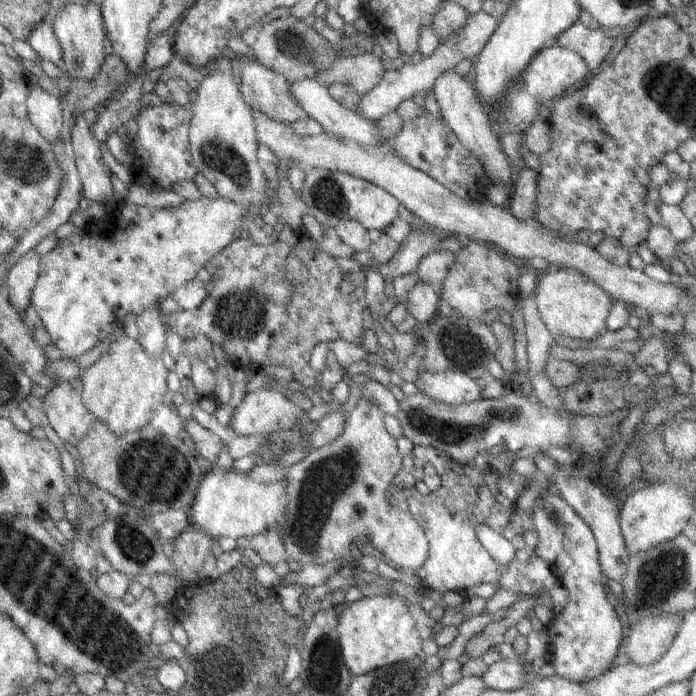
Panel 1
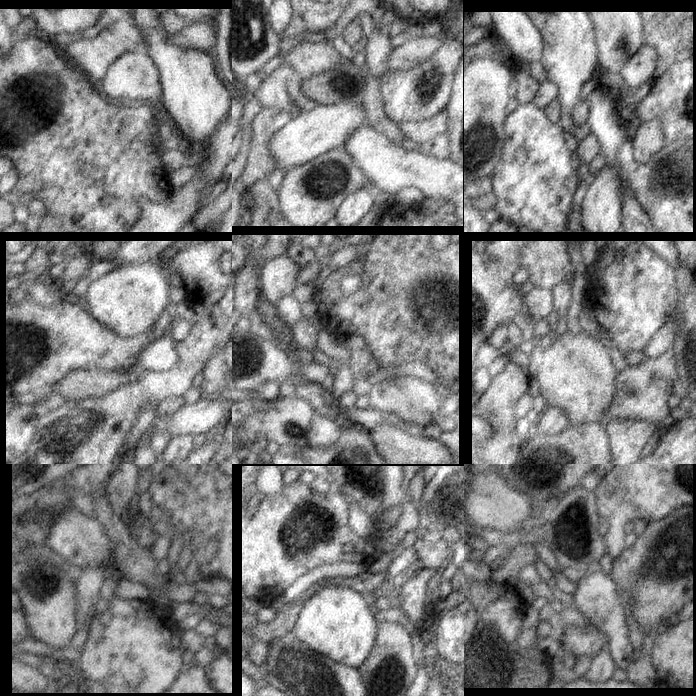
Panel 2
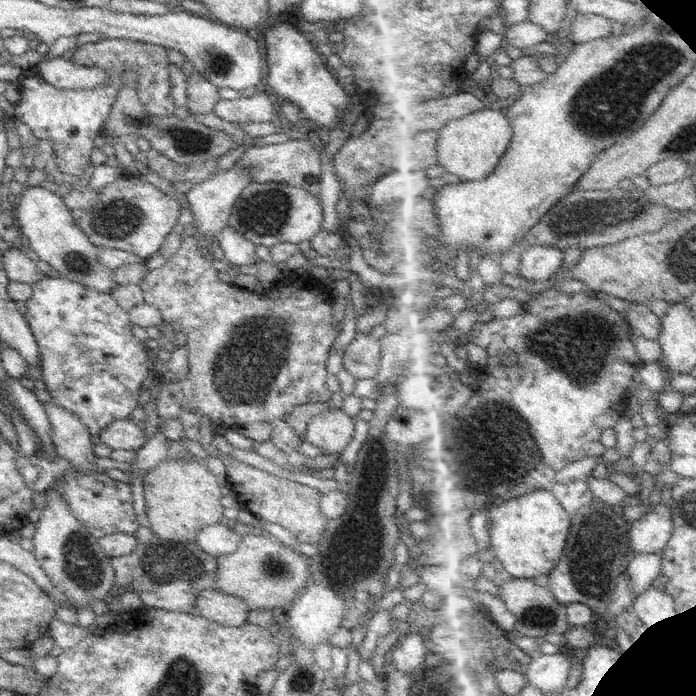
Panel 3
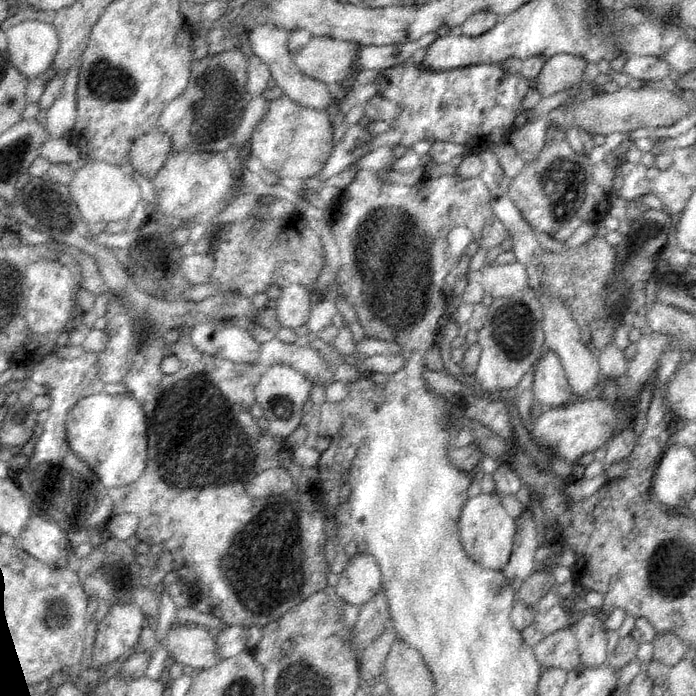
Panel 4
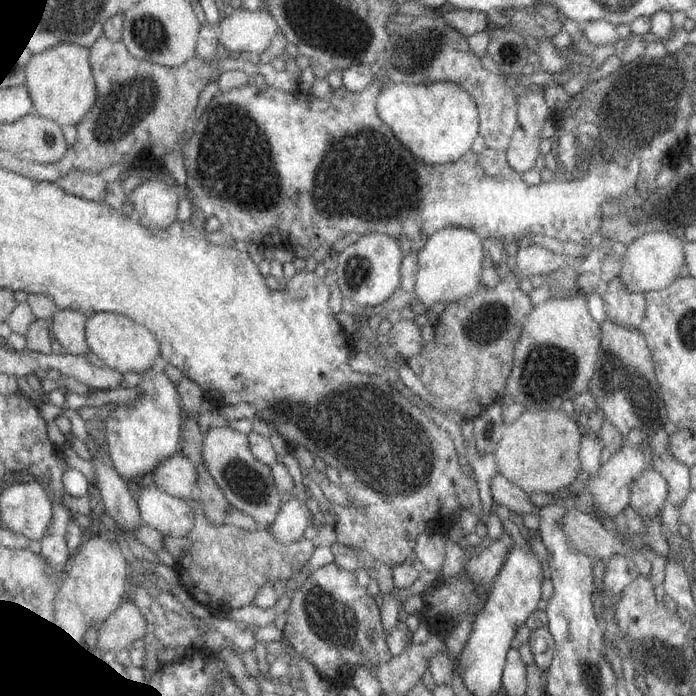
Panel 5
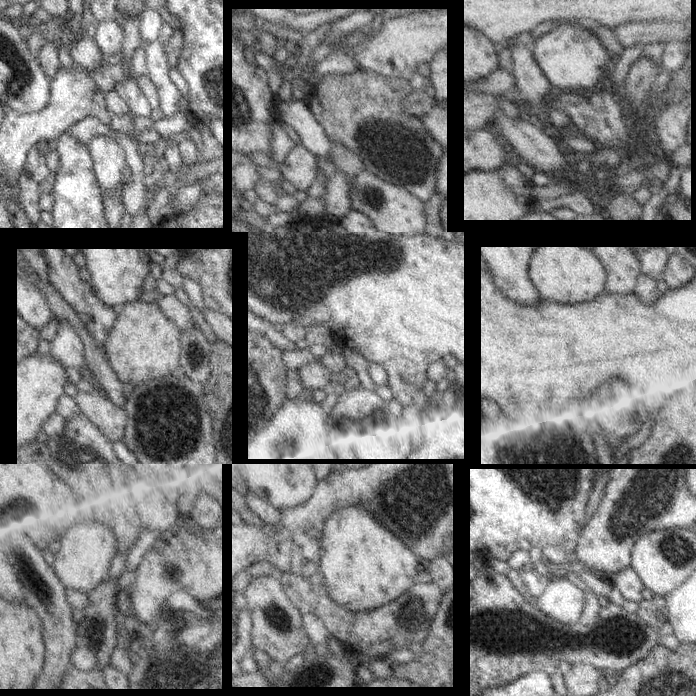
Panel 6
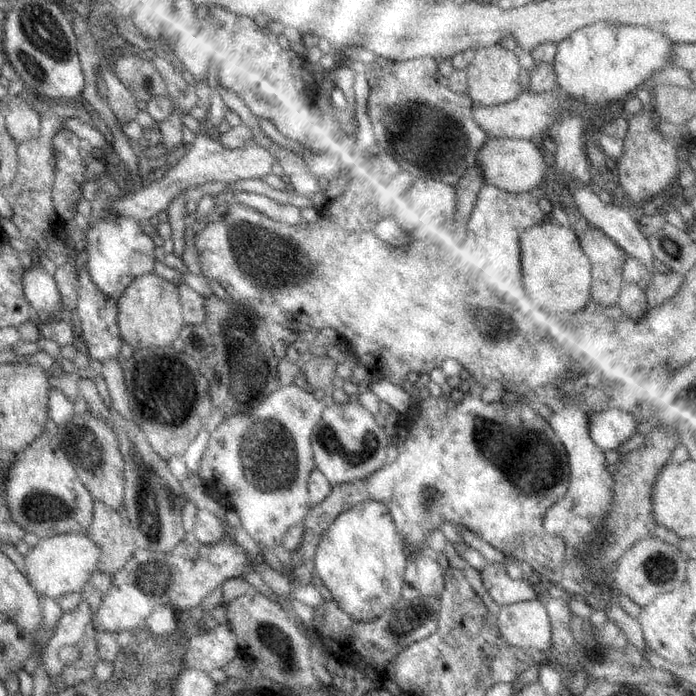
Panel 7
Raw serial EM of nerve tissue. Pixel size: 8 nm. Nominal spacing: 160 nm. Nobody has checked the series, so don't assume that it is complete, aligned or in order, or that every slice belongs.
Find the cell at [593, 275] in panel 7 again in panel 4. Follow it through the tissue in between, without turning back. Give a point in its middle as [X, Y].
[519, 565]

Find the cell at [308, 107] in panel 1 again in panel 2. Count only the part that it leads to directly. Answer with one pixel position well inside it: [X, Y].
[327, 127]

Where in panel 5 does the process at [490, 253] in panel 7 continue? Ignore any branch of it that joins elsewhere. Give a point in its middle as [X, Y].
[140, 436]

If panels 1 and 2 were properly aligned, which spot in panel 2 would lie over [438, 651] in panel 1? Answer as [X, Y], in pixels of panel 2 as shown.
[267, 653]

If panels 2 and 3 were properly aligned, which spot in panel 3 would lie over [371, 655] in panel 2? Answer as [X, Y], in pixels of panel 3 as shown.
[537, 580]

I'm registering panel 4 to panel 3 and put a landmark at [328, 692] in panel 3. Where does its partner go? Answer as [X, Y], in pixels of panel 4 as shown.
[44, 200]

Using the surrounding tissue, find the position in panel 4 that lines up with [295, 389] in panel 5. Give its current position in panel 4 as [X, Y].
[413, 362]

